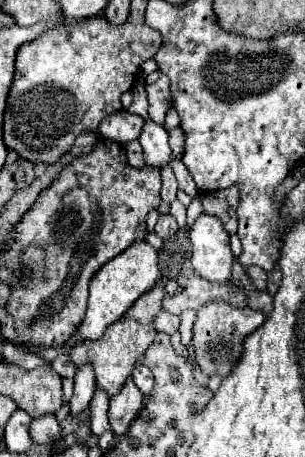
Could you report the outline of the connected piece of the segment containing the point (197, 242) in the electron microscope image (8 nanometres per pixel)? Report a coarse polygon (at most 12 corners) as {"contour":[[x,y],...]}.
{"contour":[[200,214],[190,226],[194,270],[230,282],[234,254],[222,222]]}

